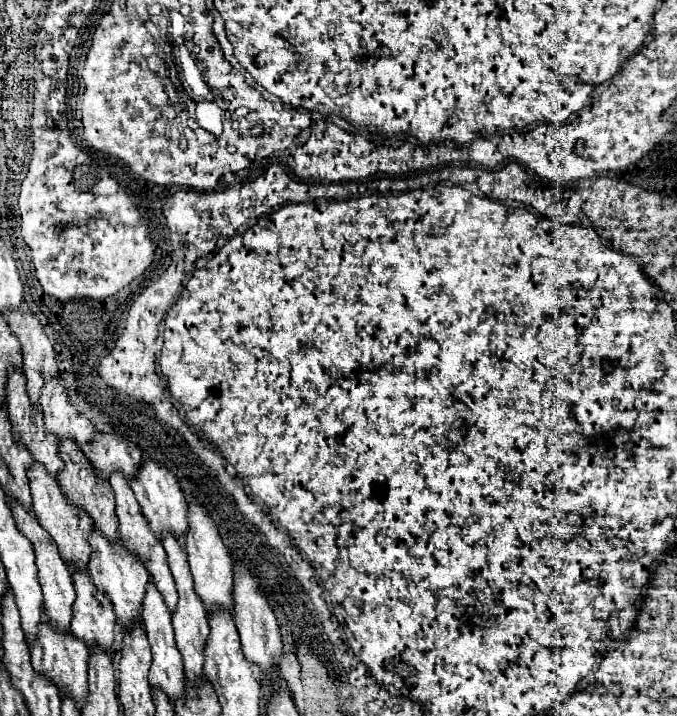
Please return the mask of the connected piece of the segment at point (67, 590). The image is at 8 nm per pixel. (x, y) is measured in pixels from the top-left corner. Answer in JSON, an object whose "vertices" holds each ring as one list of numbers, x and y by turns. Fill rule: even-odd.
{"vertices":[[13,506,13,516,15,516,15,524,19,528,19,532,31,540,33,544,33,550,35,550,35,562,37,562,37,570,39,570,39,584,43,588,43,596,45,596,45,602,43,602,43,608,45,608,45,616,47,620,51,622,51,628,55,628,55,632,63,634,63,632,69,632,69,626,71,626,71,614,73,614,73,602,75,602,75,588,73,588,73,582,71,582,71,570,69,566,61,560,59,552,57,552,57,544,55,540,49,536,47,530,41,528,41,524,23,508,23,506]]}

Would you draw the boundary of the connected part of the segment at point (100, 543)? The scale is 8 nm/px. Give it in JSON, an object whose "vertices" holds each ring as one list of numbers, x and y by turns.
{"vertices":[[93,530,91,538,89,538,89,544,93,548,93,554,91,554,91,560,89,560,89,576,95,584,95,588,101,590,111,600,115,616,117,616,117,624,127,634,141,620,141,606,143,606,143,598,147,594,149,574,143,568,143,564,139,562,139,558,133,558,121,542,111,544,99,532]]}

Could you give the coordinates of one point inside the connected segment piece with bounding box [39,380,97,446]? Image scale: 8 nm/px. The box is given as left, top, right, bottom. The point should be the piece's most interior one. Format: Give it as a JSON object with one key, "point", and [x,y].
{"point":[62,420]}

